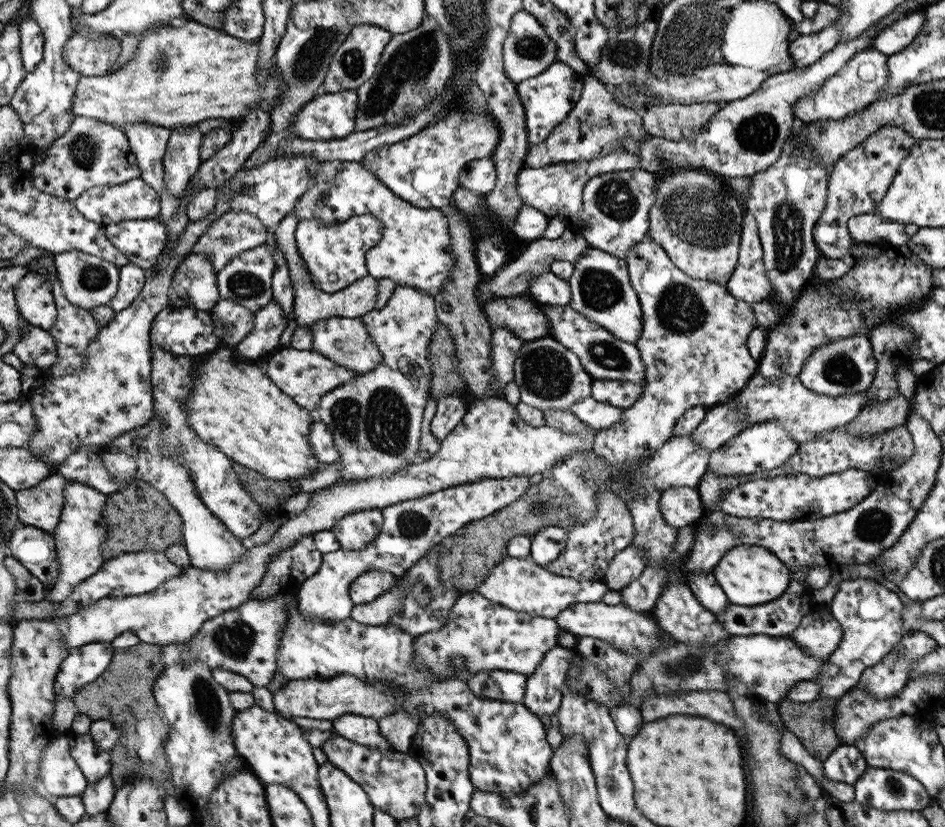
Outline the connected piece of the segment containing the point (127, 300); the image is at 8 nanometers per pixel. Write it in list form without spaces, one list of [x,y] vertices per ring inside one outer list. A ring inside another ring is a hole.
[[[134,264],[125,265],[122,268],[119,280],[119,292],[107,306],[116,313],[128,309],[137,297],[142,293],[143,286],[146,284],[148,273]]]

